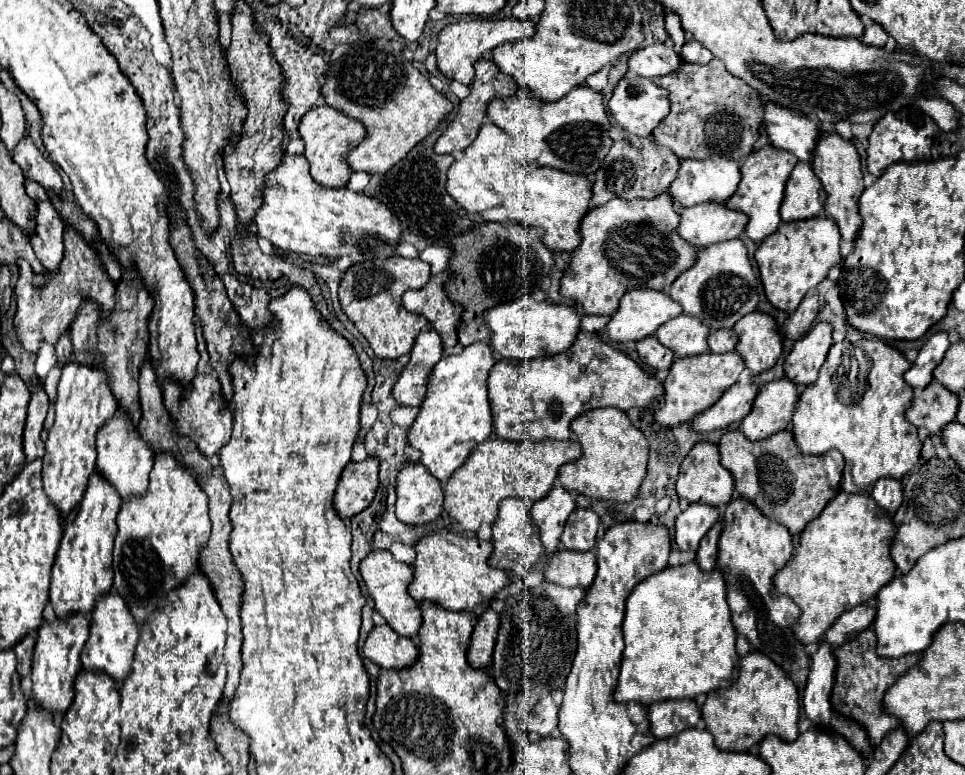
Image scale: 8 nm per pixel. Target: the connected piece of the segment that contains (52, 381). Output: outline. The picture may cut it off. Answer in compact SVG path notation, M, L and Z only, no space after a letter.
M56 364L56 366L48 372L48 376L46 376L46 380L44 380L44 382L46 382L46 392L48 392L48 396L50 396L50 404L54 404L54 400L56 400L56 386L58 386L62 368L64 368L64 366Z

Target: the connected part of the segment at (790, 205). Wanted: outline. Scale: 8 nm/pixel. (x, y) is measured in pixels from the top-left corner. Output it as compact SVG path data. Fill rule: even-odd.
M798 162L790 180L786 182L784 200L780 206L780 216L784 222L808 220L824 214L826 192L812 172L810 162Z

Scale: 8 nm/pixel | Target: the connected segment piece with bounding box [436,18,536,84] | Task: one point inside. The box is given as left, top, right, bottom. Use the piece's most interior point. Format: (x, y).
(462, 43)

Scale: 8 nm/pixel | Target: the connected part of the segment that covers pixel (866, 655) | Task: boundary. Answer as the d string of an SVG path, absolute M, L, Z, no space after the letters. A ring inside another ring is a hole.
M868 626L864 632L860 632L854 640L838 646L834 650L834 656L836 656L838 668L836 668L836 680L834 680L834 688L832 688L832 696L830 696L832 708L834 708L834 712L862 724L868 732L870 744L878 746L880 740L900 724L900 720L896 716L886 712L884 694L920 658L880 658L876 654L876 634L874 634L872 626Z

